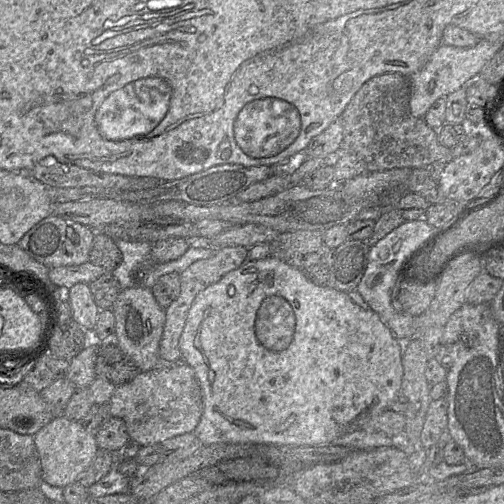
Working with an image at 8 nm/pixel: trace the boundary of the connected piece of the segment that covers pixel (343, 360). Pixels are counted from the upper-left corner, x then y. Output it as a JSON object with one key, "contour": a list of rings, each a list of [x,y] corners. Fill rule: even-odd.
{"contour":[[[274,257],[246,260],[240,267],[224,275],[197,294],[188,311],[179,339],[181,362],[189,365],[200,384],[203,413],[193,434],[203,446],[215,444],[325,446],[337,437],[358,429],[371,417],[388,409],[400,392],[403,366],[403,343],[371,309],[363,309],[347,292],[312,283],[304,272]]]}

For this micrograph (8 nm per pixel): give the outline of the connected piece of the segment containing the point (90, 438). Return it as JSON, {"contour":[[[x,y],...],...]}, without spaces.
{"contour":[[[57,415],[34,436],[41,468],[42,481],[59,488],[75,483],[93,463],[98,445],[95,432],[87,431],[80,422]]]}

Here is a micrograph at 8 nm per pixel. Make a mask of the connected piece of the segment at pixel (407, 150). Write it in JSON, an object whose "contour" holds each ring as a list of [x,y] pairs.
{"contour":[[[390,72],[368,80],[354,95],[343,111],[343,140],[339,153],[351,153],[366,163],[368,172],[381,172],[395,168],[426,168],[430,164],[451,161],[451,150],[438,141],[438,133],[427,125],[423,118],[416,118],[410,111],[412,86],[410,78]]]}

